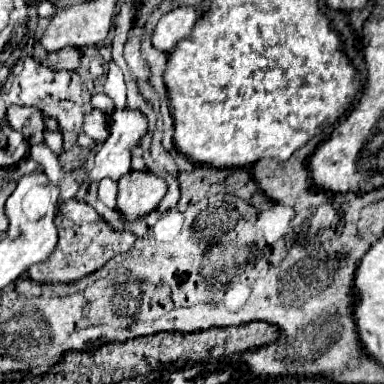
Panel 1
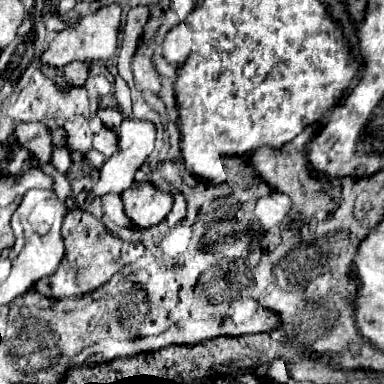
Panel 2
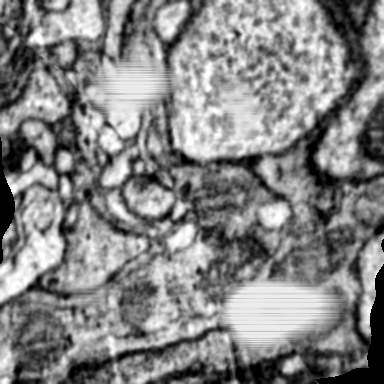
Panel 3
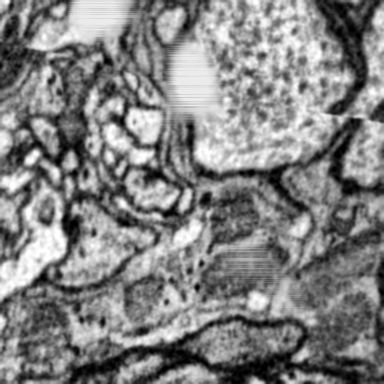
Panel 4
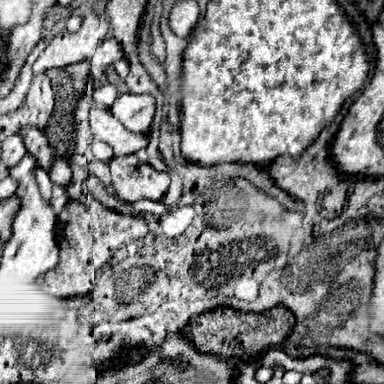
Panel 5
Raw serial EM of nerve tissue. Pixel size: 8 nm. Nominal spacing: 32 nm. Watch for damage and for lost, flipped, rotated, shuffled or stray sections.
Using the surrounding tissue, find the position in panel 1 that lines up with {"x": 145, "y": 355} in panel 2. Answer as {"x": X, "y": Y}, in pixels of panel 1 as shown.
{"x": 139, "y": 342}

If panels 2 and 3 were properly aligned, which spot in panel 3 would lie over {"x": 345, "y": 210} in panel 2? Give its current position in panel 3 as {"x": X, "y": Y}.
{"x": 343, "y": 215}

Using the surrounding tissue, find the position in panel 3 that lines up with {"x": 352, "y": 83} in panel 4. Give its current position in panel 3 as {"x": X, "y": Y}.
{"x": 356, "y": 77}

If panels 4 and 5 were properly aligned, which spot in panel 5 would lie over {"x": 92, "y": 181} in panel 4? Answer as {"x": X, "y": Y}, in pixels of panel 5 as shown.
{"x": 80, "y": 188}

